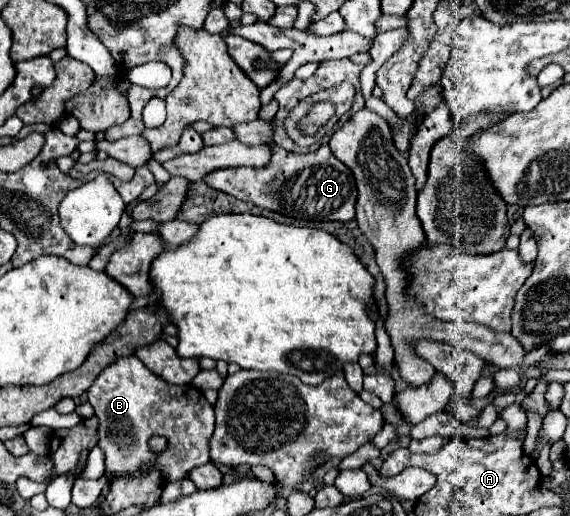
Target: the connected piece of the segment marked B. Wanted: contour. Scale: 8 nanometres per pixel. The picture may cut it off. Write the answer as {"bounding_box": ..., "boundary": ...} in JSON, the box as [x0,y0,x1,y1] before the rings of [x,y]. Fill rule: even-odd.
{"bounding_box":[87,356,215,480],"boundary":[[[123,356],[117,358],[113,364],[109,364],[91,384],[87,390],[89,402],[95,408],[95,416],[99,418],[99,446],[105,452],[105,470],[109,472],[109,480],[125,476],[125,472],[135,472],[143,462],[155,460],[155,470],[163,474],[165,480],[181,480],[187,478],[189,470],[201,464],[207,464],[211,460],[209,456],[209,440],[215,426],[215,414],[213,406],[205,400],[201,390],[195,390],[195,386],[171,386],[157,378],[153,372],[147,370],[147,366],[137,356]],[[151,436],[165,436],[169,442],[169,448],[161,454],[153,454],[147,446]]]}

